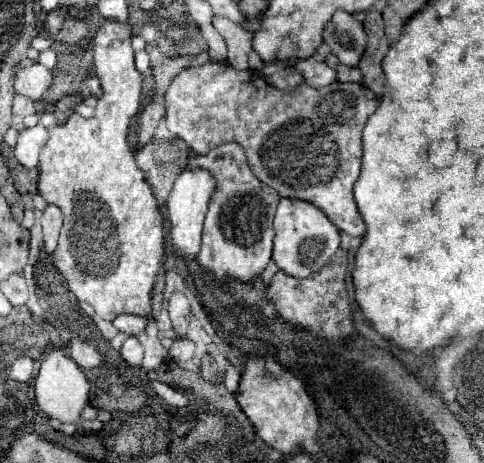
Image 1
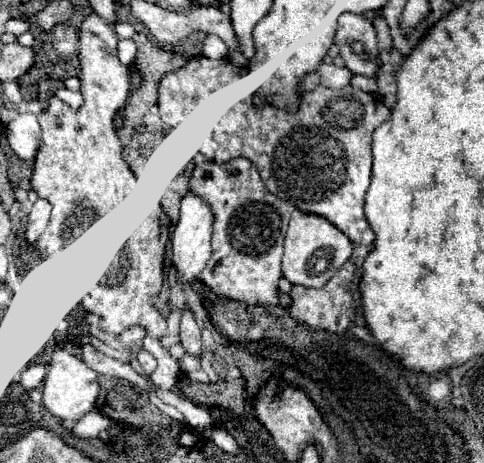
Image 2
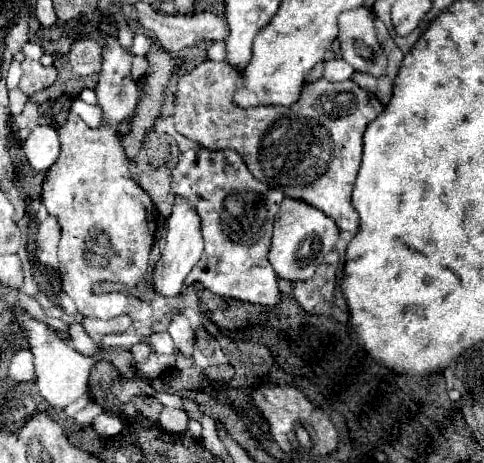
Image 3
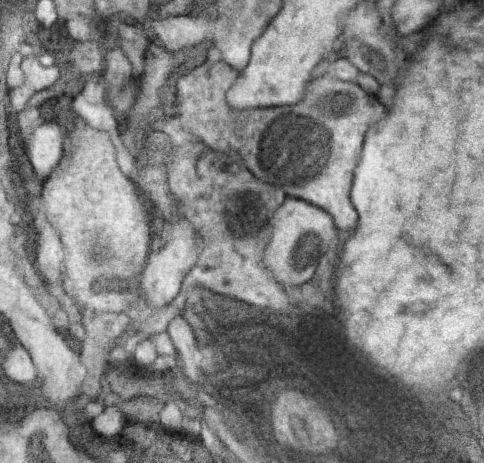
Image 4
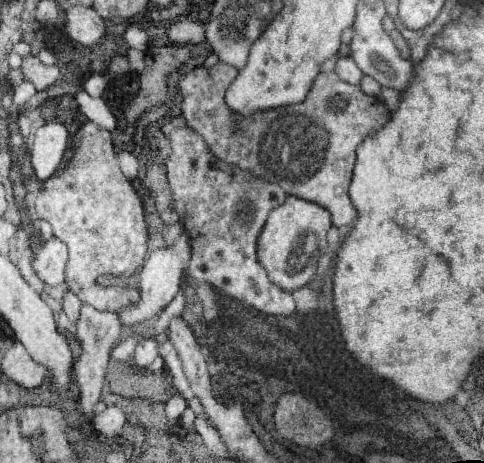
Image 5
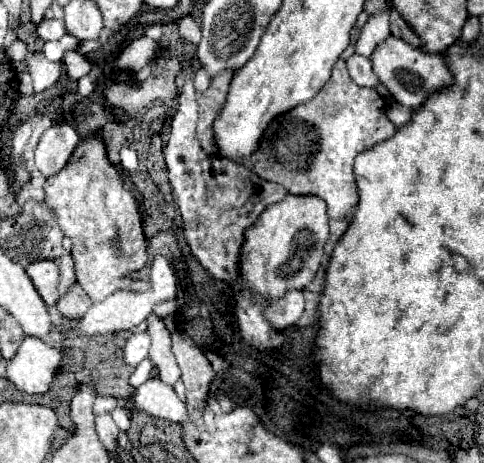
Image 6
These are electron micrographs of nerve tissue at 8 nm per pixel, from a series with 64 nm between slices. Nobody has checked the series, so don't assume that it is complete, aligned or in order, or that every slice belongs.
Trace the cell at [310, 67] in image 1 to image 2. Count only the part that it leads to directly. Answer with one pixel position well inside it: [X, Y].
[331, 77]

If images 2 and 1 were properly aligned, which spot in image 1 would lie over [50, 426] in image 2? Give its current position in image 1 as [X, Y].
[45, 421]

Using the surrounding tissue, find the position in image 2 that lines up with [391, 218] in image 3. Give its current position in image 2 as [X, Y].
[403, 229]

